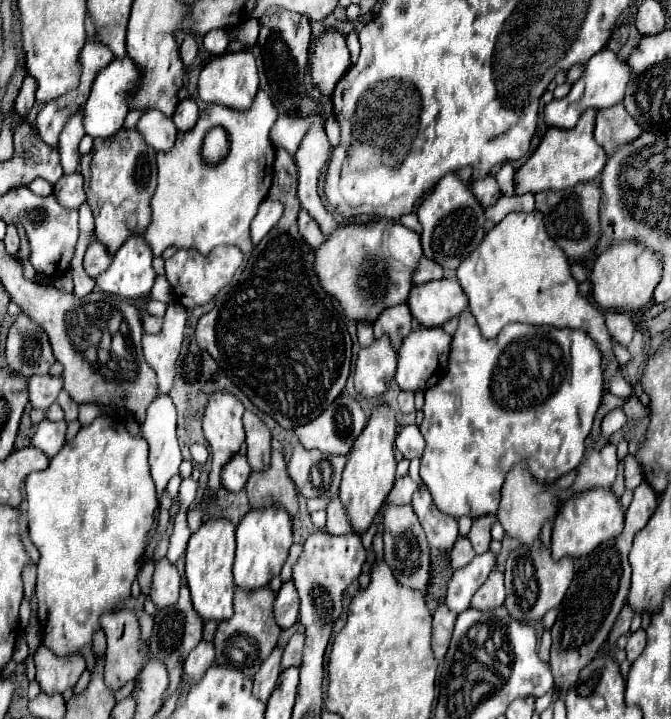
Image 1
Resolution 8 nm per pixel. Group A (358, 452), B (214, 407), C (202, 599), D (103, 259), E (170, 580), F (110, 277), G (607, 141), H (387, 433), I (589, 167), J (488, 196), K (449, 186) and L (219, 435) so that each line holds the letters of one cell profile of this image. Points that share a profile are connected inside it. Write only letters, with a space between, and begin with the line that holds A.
A H
B L
C
D
E
F
G
I
J
K

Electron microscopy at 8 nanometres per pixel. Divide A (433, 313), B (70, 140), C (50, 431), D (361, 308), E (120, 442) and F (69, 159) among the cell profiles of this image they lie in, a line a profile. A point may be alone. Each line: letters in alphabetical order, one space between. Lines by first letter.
A
B F
C
D
E

